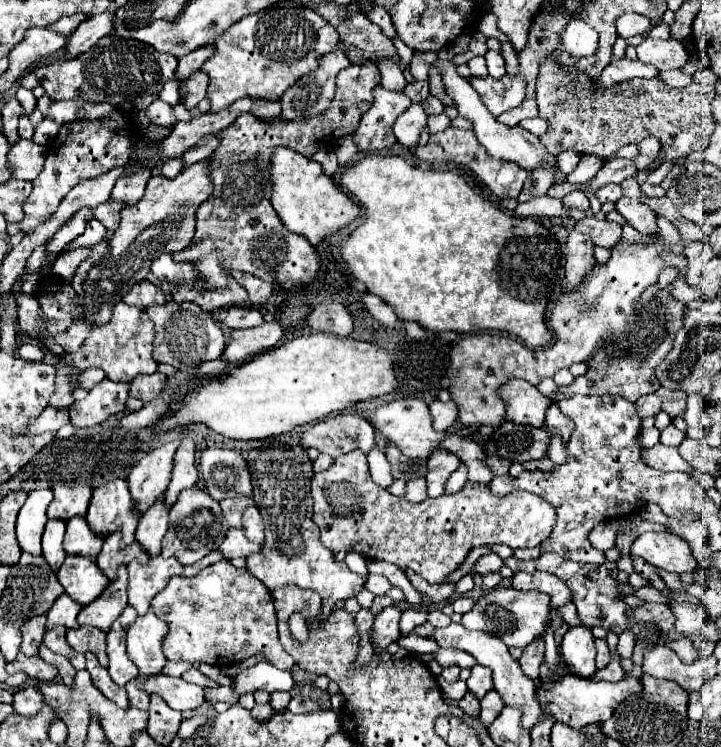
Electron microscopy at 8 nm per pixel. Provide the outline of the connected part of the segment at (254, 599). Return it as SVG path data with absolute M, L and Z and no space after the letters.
M229 561L209 565L195 577L173 577L167 587L153 597L151 609L169 625L169 635L163 641L163 653L169 661L199 661L215 667L229 667L257 653L263 653L279 669L291 669L295 665L295 661L291 661L291 655L285 653L279 643L277 617L271 593L257 577L251 577L247 569L237 569Z

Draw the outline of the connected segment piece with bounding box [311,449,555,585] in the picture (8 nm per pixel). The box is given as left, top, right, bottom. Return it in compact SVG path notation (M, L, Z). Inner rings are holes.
M351 451L347 455L341 455L335 459L335 463L311 479L311 497L315 501L313 505L313 521L321 531L321 541L325 547L329 547L333 553L339 551L357 551L369 559L381 559L389 561L401 569L413 569L429 583L445 583L447 575L453 573L467 553L477 545L491 545L491 543L503 543L511 549L517 547L537 547L543 539L549 537L555 525L555 509L543 501L541 497L535 497L527 491L513 491L503 497L495 497L487 485L471 485L465 483L465 487L457 493L445 493L437 499L425 499L421 503L409 503L403 497L391 495L387 489L377 487L369 475L367 459L363 451Z

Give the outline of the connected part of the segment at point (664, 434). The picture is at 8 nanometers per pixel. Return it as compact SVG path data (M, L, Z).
M673 423L661 431L661 443L663 443L663 445L673 445L673 447L677 447L683 439L685 439L685 433L679 431Z

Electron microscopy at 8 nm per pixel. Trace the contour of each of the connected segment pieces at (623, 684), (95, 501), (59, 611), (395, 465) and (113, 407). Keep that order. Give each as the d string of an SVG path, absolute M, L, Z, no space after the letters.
M565 675L555 685L549 685L547 689L543 689L539 685L537 701L539 701L543 713L551 713L551 717L555 717L555 721L563 721L565 725L571 725L573 729L581 729L589 723L607 721L613 715L615 707L625 697L639 693L641 689L643 689L643 685L635 677L625 677L617 683L609 683L609 681L593 681L593 679L585 679L585 677L577 677L577 675Z
M115 479L93 491L87 523L95 533L109 537L111 533L121 533L121 549L135 541L135 527L139 513L135 511L135 501L127 489L127 481Z
M61 595L47 613L47 629L63 625L67 629L77 629L77 615L81 605L75 603L69 595Z
M387 443L385 455L387 455L387 461L391 465L391 473L393 473L395 479L411 481L411 479L417 479L417 477L425 477L425 473L427 473L427 461L409 459L391 443Z
M103 379L95 385L83 401L71 405L71 423L75 427L97 425L107 417L125 409L125 401L129 397L129 383L115 383L111 379Z

